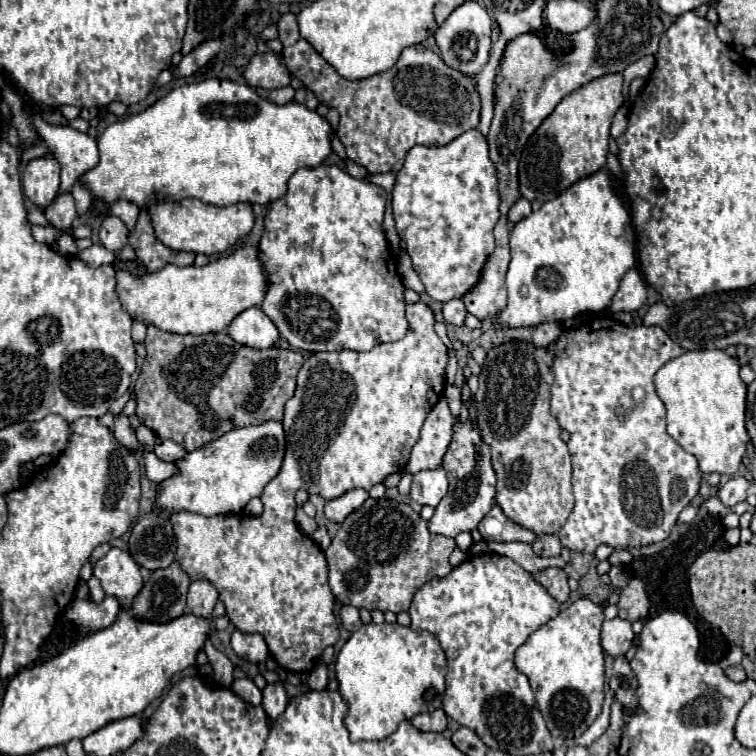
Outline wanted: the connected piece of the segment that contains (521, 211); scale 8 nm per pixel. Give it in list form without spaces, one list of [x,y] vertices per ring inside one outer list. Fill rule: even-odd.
[[[520,198],[520,200],[510,208],[508,218],[510,218],[510,222],[520,222],[520,220],[526,218],[530,212],[532,212],[532,210],[530,210],[530,202],[528,202],[526,198]]]

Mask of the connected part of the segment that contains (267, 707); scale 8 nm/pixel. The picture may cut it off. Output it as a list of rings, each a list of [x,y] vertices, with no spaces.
[[[280,682],[268,684],[262,690],[262,708],[270,720],[276,720],[286,710],[286,704],[288,704],[288,696],[286,696],[284,686]]]

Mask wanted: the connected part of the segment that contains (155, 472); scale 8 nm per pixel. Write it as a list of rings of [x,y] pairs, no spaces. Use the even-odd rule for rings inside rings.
[[[144,452],[144,462],[146,462],[146,476],[166,476],[166,478],[172,478],[172,474],[176,474],[176,466],[174,464],[168,464],[168,462],[162,462],[156,458],[154,452]]]

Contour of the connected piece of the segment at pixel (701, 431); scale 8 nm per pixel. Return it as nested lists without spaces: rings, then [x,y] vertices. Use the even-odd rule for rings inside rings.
[[[692,350],[684,352],[678,358],[672,358],[666,362],[654,376],[656,392],[660,400],[666,406],[666,432],[674,438],[678,446],[682,446],[688,454],[696,456],[702,474],[718,472],[732,476],[740,464],[742,456],[746,452],[746,444],[750,440],[746,426],[744,426],[744,416],[746,416],[746,384],[738,376],[738,362],[736,358],[728,356],[724,350]]]

